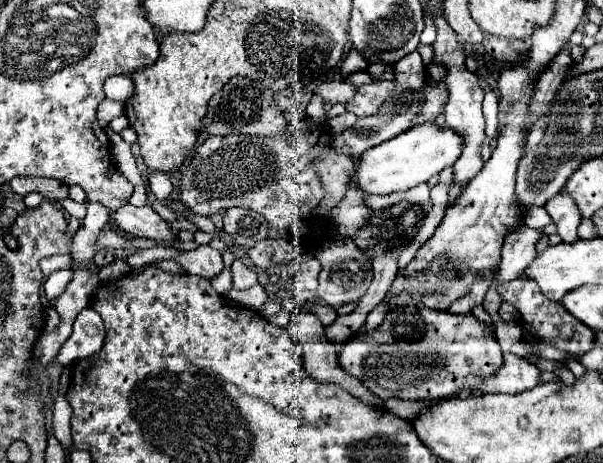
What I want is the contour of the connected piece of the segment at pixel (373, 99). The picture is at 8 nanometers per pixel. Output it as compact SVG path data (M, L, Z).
M378 79L368 85L360 85L356 95L346 103L346 111L354 113L356 117L376 115L376 111L380 111L384 101L390 97L394 85L396 81L386 81L386 79Z

